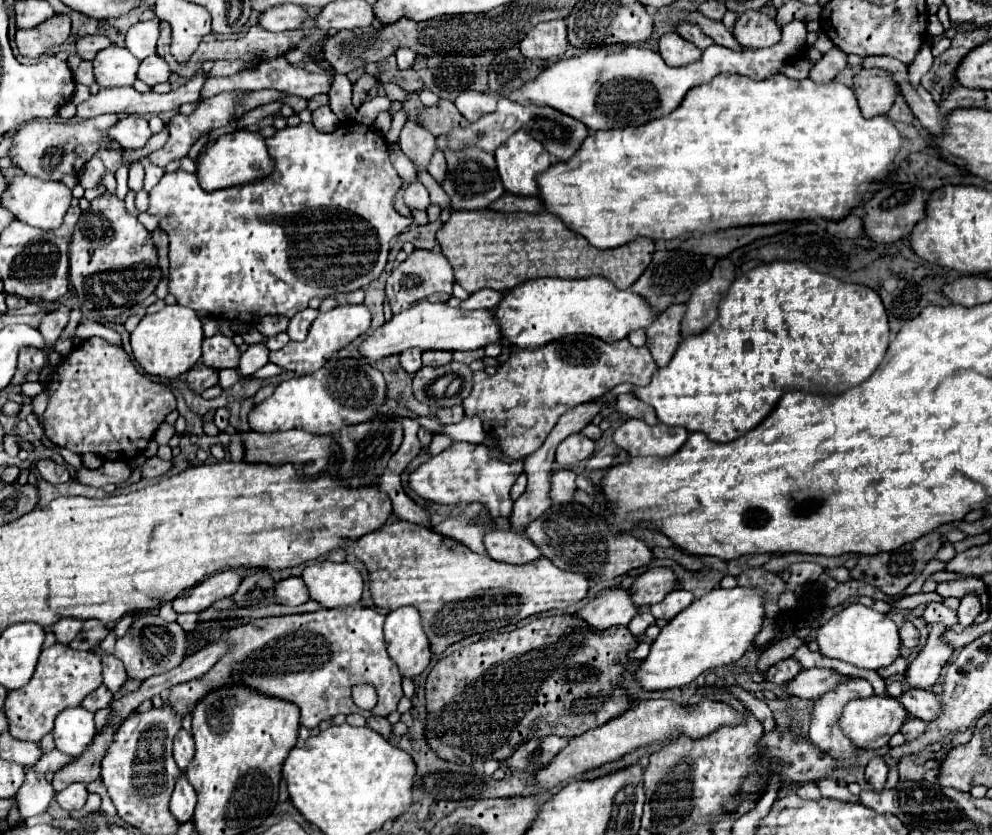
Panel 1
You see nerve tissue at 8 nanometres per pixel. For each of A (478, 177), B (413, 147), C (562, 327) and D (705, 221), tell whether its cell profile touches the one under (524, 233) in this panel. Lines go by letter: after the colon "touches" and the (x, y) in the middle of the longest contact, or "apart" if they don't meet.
A: touches (469, 209)
B: apart
C: touches (570, 278)
D: touches (589, 241)

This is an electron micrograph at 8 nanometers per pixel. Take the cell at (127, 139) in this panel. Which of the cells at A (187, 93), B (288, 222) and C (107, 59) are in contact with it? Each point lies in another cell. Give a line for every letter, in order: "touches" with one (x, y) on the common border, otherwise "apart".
A: touches (134, 114)
B: apart
C: apart

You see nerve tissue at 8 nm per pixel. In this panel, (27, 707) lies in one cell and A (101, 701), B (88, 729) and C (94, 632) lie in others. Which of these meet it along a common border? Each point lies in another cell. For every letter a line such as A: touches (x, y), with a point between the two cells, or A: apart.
A: touches (90, 693)
B: touches (60, 712)
C: touches (79, 650)

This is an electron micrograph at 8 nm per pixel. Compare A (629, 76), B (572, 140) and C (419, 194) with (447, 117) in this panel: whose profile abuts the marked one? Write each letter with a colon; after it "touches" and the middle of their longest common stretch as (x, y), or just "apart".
A: touches (460, 112)
B: touches (458, 127)
C: apart

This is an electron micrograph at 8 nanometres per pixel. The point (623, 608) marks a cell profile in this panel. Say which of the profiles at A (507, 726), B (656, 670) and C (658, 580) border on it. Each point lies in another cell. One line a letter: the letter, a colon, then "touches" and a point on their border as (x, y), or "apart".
A: touches (597, 629)
B: apart
C: touches (632, 600)

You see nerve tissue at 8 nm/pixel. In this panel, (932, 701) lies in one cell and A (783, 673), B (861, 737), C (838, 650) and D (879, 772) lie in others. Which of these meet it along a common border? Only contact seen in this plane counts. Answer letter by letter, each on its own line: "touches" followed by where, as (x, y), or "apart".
A: apart
B: touches (902, 705)
C: apart
D: apart

